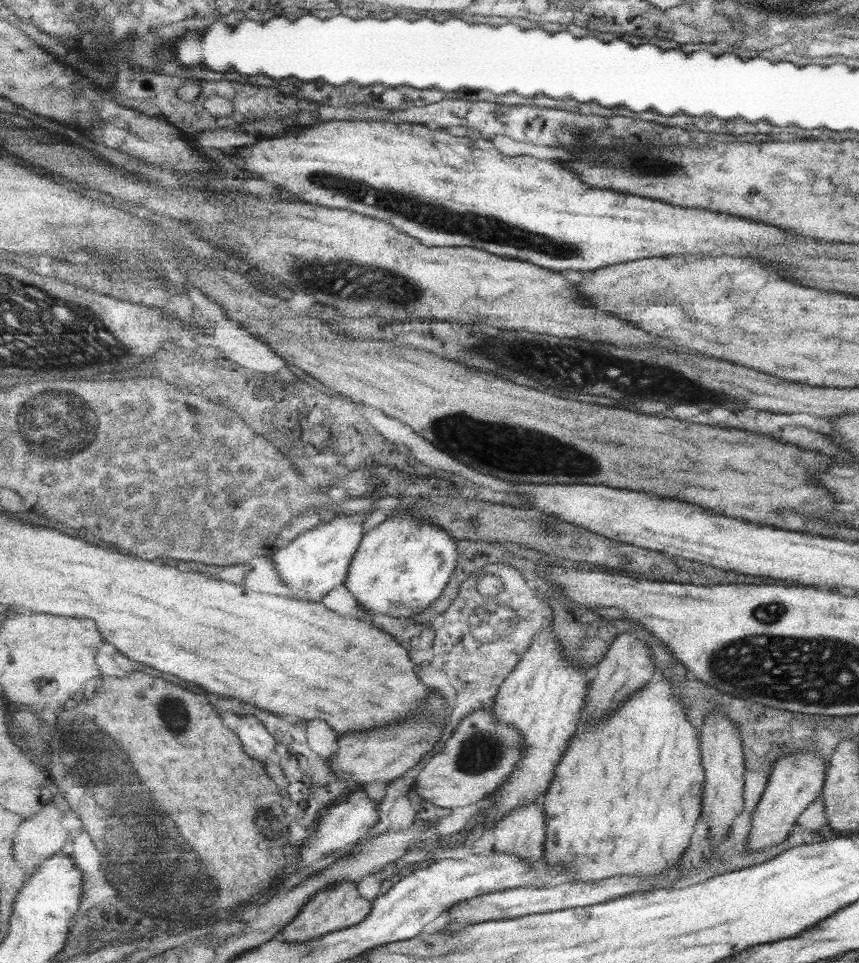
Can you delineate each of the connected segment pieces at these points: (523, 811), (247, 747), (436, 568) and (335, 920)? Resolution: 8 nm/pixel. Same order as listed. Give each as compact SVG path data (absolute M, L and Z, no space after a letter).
M542 799L522 804L503 816L495 828L493 849L507 854L518 854L535 864L545 856L545 839L548 837L546 814Z
M246 715L239 717L237 734L244 746L244 751L259 762L278 760L275 756L276 738L267 727L256 717Z
M408 510L403 516L387 516L382 523L366 532L350 564L346 585L366 612L412 620L441 598L451 582L459 560L460 552L455 537Z
M345 880L333 888L321 890L315 893L315 898L309 902L301 914L293 919L285 928L282 935L285 942L307 942L307 940L315 940L321 938L329 932L337 932L353 925L364 922L365 919L372 914L372 901L365 900L363 896L357 892L357 884L351 880Z

